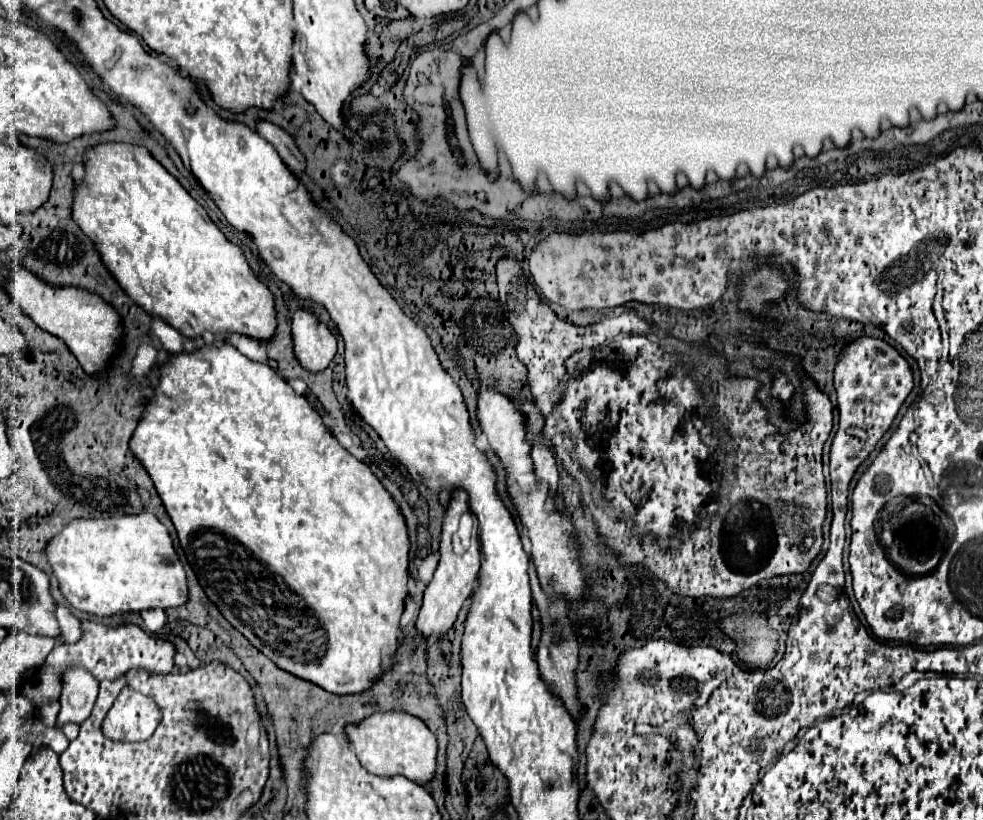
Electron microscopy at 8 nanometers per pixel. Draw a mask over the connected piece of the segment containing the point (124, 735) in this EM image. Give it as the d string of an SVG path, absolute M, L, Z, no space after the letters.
M125 686L102 723L102 732L117 742L143 742L147 740L161 720L155 702Z

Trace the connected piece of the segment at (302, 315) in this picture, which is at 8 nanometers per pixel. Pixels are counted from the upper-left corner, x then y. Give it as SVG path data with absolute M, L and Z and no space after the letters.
M297 310L293 314L291 336L295 356L309 372L325 370L337 352L337 340L329 328L305 310Z

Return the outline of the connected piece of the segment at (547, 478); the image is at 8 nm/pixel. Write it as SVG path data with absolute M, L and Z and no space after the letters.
M535 444L533 450L531 450L531 460L533 460L535 476L549 484L549 498L553 498L555 492L557 492L557 480L559 480L553 452L547 446Z

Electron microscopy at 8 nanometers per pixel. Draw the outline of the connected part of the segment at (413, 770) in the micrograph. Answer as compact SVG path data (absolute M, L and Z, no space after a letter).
M377 712L357 724L345 726L345 738L355 750L361 766L379 776L407 776L413 782L427 784L435 772L437 740L417 716L409 712Z

